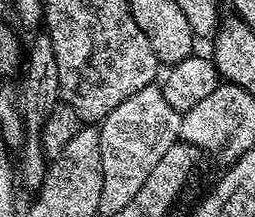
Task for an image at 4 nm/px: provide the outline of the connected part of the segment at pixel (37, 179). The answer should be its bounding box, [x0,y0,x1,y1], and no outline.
[19,31,61,191]

